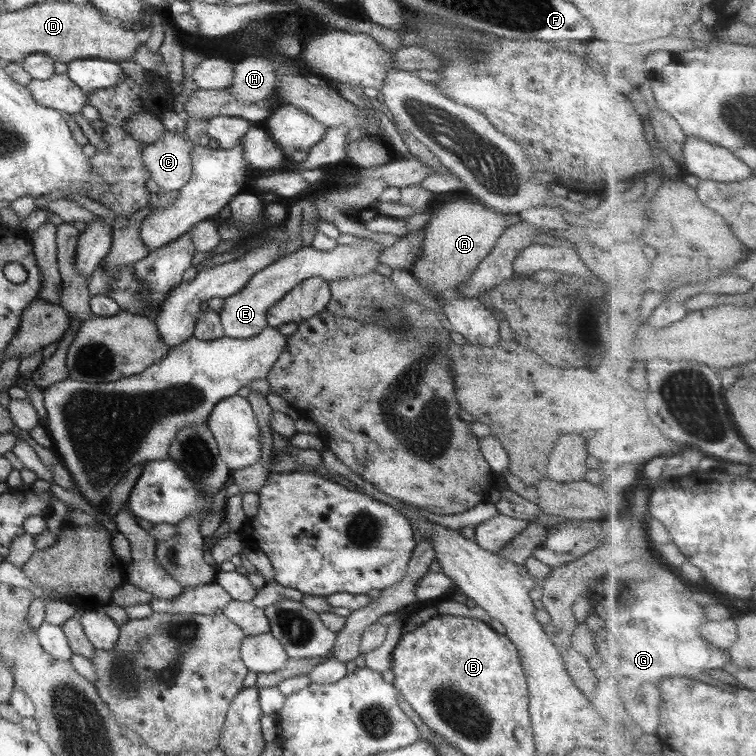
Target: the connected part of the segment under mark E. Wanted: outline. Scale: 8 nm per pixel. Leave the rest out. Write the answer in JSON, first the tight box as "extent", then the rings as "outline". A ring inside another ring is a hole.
{"extent":[219,237,381,339],"outline":[[[366,237],[358,238],[352,246],[337,244],[336,248],[330,252],[316,250],[314,246],[302,246],[296,252],[274,261],[261,272],[254,274],[250,282],[238,294],[225,299],[219,313],[225,336],[244,339],[260,334],[269,326],[267,310],[272,308],[290,289],[294,289],[294,286],[308,278],[318,276],[330,282],[376,272],[376,265],[380,263],[378,255],[380,255],[381,248],[380,242]]]}

